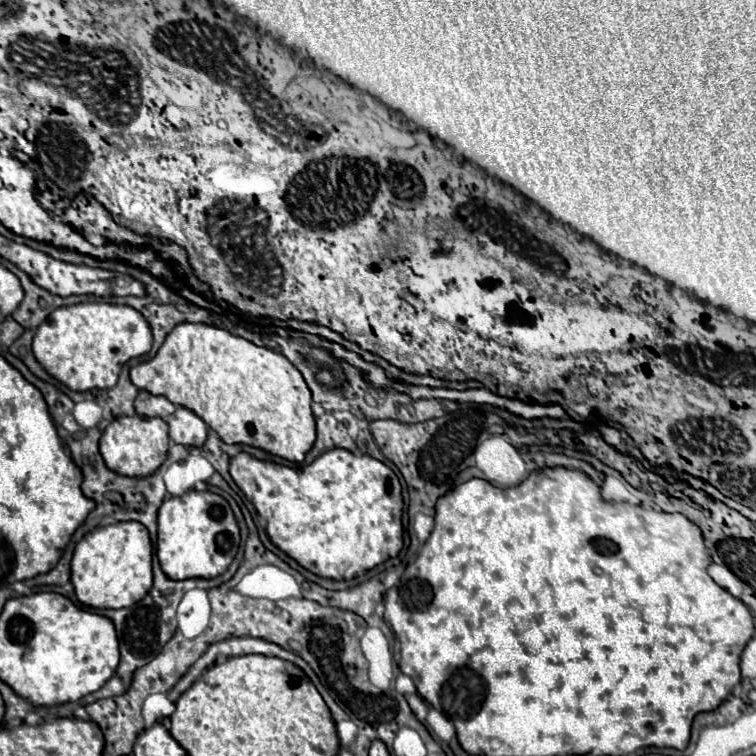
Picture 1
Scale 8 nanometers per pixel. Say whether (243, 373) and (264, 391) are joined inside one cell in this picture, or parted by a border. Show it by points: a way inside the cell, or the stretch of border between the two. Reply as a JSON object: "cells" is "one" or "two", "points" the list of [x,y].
{"cells":"one","points":[[261,393]]}

